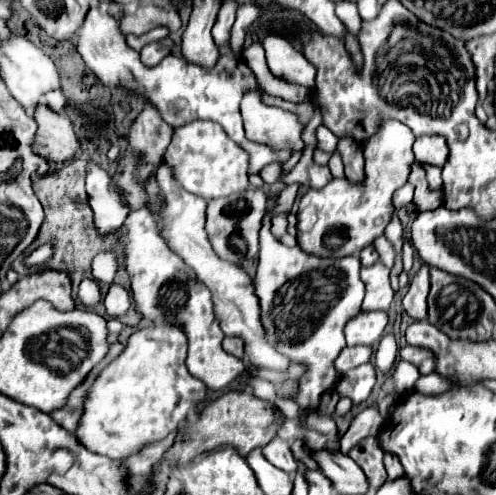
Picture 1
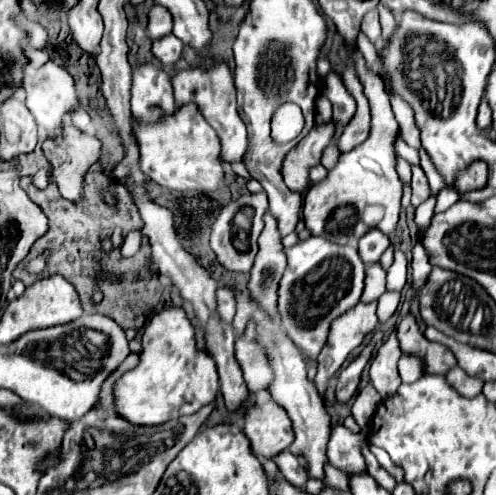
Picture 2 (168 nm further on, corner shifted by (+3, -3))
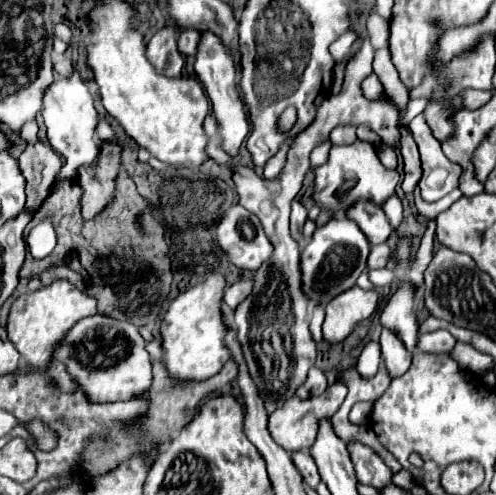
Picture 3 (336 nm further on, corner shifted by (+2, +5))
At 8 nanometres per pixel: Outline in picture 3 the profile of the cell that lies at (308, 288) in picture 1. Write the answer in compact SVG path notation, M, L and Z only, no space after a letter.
M345 216L331 218L323 228L317 228L309 244L301 250L301 290L303 294L319 304L331 302L341 292L353 288L357 278L367 268L369 242L357 224Z

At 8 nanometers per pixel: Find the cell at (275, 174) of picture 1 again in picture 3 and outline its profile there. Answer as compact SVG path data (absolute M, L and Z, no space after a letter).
M201 30L201 38L199 38L199 44L197 44L197 54L195 54L195 74L197 74L199 82L203 84L205 92L209 94L213 114L219 120L223 150L229 156L235 156L241 142L249 134L249 122L245 118L245 106L243 106L243 100L241 100L239 90L237 90L237 76L235 76L233 56L231 56L229 48L225 46L225 42L217 34L213 34L211 30Z

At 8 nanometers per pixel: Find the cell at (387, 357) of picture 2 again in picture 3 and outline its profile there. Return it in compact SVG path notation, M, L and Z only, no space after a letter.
M383 328L381 332L381 362L387 368L391 378L397 378L401 374L405 374L405 370L409 370L411 366L411 352L405 348L405 344L401 344L401 338L397 336L397 332Z

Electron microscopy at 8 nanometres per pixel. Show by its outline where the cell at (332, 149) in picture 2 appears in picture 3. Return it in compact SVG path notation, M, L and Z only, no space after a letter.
M337 126L329 134L329 140L331 140L331 144L353 144L357 140L355 126Z

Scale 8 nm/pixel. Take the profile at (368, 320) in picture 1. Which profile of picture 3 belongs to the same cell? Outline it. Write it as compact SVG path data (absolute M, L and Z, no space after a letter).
M359 286L349 288L341 296L333 298L325 306L325 322L323 322L323 340L327 344L345 342L355 326L367 320L377 310L377 292L363 290Z

